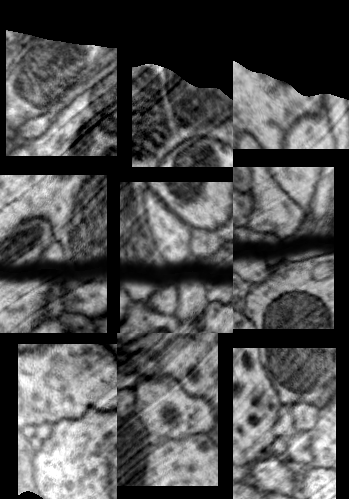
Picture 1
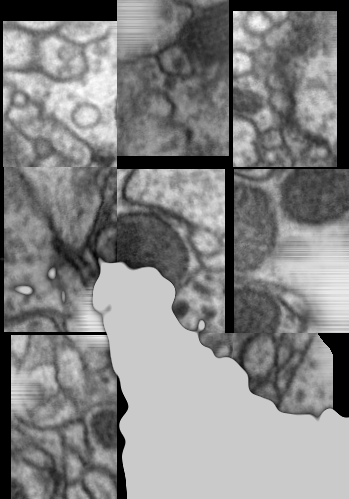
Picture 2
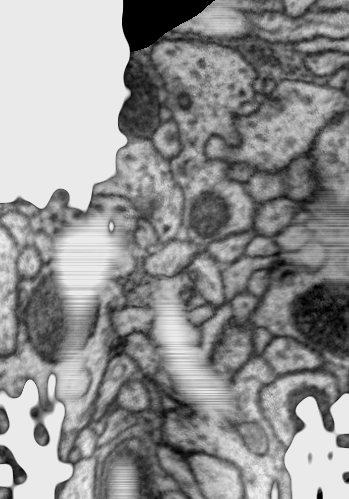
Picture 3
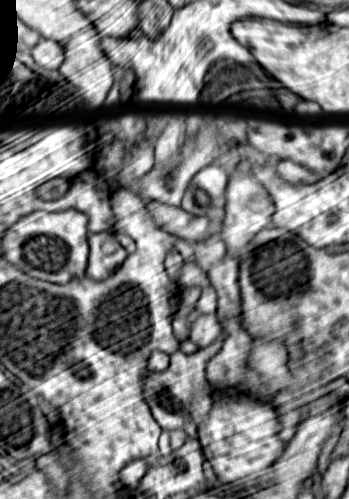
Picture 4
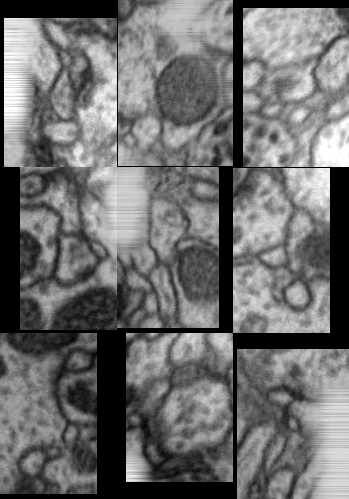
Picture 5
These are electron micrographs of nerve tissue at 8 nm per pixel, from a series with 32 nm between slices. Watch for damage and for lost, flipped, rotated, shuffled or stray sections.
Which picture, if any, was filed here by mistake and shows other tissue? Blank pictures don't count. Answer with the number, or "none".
none

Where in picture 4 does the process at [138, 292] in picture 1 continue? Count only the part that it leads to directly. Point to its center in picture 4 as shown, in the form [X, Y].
[207, 303]

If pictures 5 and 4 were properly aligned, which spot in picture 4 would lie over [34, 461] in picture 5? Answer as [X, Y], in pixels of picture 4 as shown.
[134, 472]

